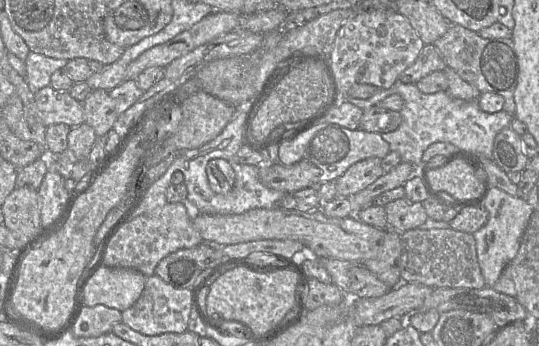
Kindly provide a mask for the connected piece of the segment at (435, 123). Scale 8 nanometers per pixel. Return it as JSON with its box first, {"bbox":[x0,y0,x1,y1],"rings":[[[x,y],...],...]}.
{"bbox":[339,81,513,174],"rings":[[[397,81],[389,89],[380,90],[369,99],[340,97],[339,101],[346,100],[364,112],[393,94],[398,94],[403,99],[403,108],[400,110],[402,122],[396,130],[380,135],[388,143],[390,150],[400,155],[402,162],[418,167],[418,174],[422,170],[422,156],[425,150],[436,142],[454,145],[457,148],[453,151],[454,154],[473,152],[481,158],[492,160],[496,135],[502,129],[510,127],[513,120],[505,110],[486,113],[480,109],[477,101],[454,99],[442,91],[424,94],[415,84],[405,84],[401,81]]]}

